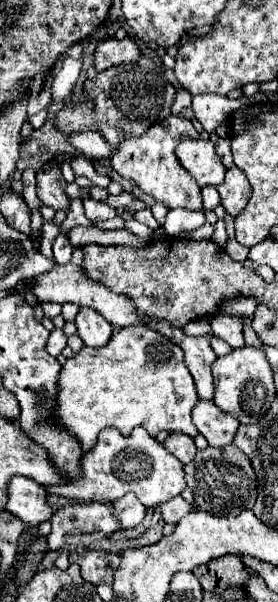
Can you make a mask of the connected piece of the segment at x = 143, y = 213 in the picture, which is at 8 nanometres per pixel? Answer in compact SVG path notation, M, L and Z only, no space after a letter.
M144 208L144 210L138 210L138 212L134 214L134 218L136 218L138 222L142 222L142 224L146 224L146 226L150 226L152 230L156 230L156 228L160 228L160 224L156 222L156 218L152 216L152 212L150 212L148 208Z

